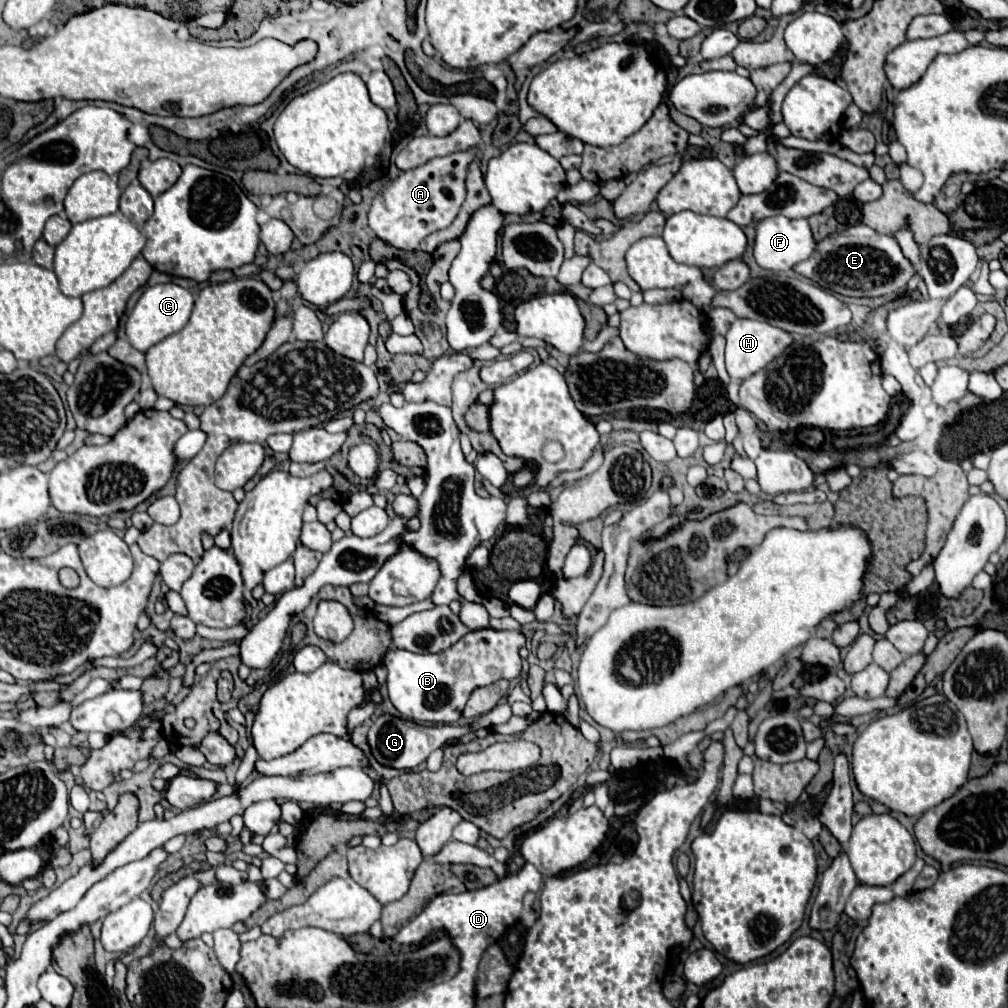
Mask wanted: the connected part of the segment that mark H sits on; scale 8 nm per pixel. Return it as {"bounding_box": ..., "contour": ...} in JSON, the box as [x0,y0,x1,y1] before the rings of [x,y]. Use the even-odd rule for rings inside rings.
{"bounding_box":[726,318,792,380],"contour":[[[738,318],[726,334],[726,370],[728,370],[730,378],[744,380],[748,376],[752,376],[754,372],[762,370],[766,364],[770,364],[770,360],[780,356],[784,352],[784,348],[790,344],[792,344],[790,334],[776,326],[772,326],[768,322],[750,320],[750,318]]]}

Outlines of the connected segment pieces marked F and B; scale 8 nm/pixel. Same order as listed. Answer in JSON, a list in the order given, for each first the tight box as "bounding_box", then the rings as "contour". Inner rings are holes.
[{"bounding_box":[754,216,816,270],"contour":[[[772,216],[766,220],[760,220],[756,224],[756,240],[754,240],[754,260],[758,266],[766,270],[790,270],[794,264],[806,260],[816,248],[816,242],[812,238],[812,230],[806,220],[790,220],[786,216]]]},{"bounding_box":[388,630,526,724],"contour":[[[474,630],[458,644],[438,654],[414,654],[408,650],[390,650],[388,664],[388,696],[396,710],[414,722],[454,724],[466,706],[468,696],[478,686],[488,686],[500,678],[514,680],[520,676],[522,660],[518,650],[526,638],[520,632]]]}]

